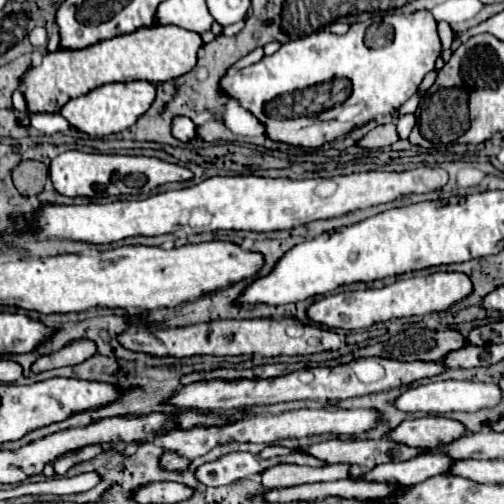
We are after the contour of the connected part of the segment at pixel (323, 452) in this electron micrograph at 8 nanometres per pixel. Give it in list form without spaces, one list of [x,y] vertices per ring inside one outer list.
[[[331,438],[319,444],[311,444],[305,448],[297,448],[303,454],[315,456],[327,464],[335,462],[349,462],[349,464],[359,464],[367,468],[375,468],[377,464],[383,462],[401,462],[415,458],[423,452],[425,448],[409,448],[405,444],[397,444],[393,440],[381,438],[381,440],[341,440],[341,438]]]

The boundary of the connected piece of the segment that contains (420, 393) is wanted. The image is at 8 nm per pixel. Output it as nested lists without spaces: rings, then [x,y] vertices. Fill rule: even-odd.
[[[443,380],[443,382],[429,382],[419,386],[409,386],[403,394],[393,400],[393,406],[403,412],[427,412],[427,414],[447,414],[453,410],[461,412],[475,412],[479,408],[495,406],[501,398],[501,390],[495,384],[481,384],[481,382],[459,382],[459,380]]]

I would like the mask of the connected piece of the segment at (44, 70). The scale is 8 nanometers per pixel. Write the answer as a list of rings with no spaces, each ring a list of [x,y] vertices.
[[[145,26],[131,34],[97,42],[83,50],[55,50],[43,56],[39,66],[31,66],[23,78],[23,96],[29,112],[59,112],[71,98],[79,98],[109,82],[147,80],[151,84],[173,80],[189,72],[197,62],[201,36],[179,26]]]

